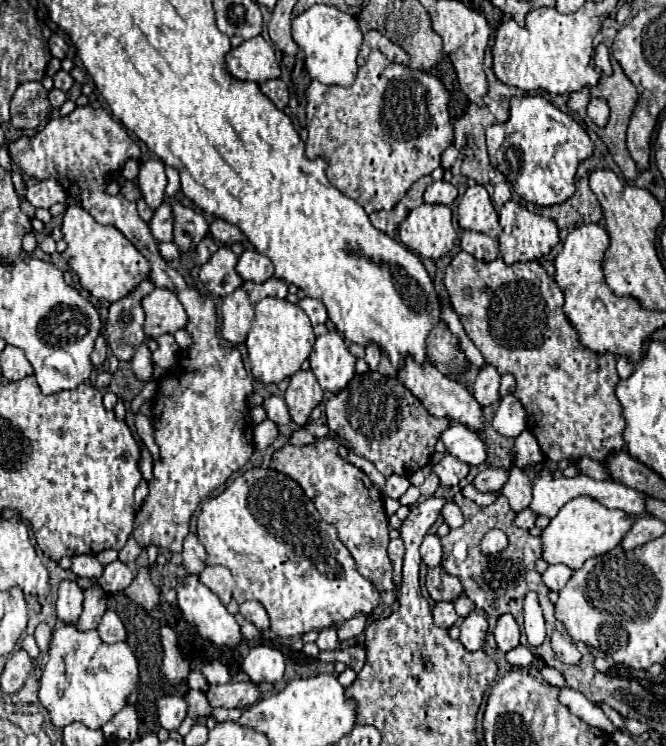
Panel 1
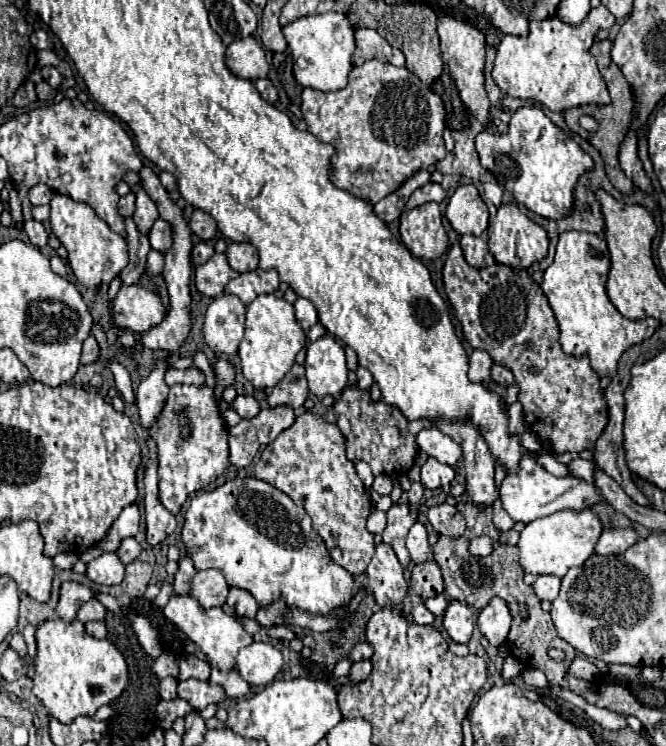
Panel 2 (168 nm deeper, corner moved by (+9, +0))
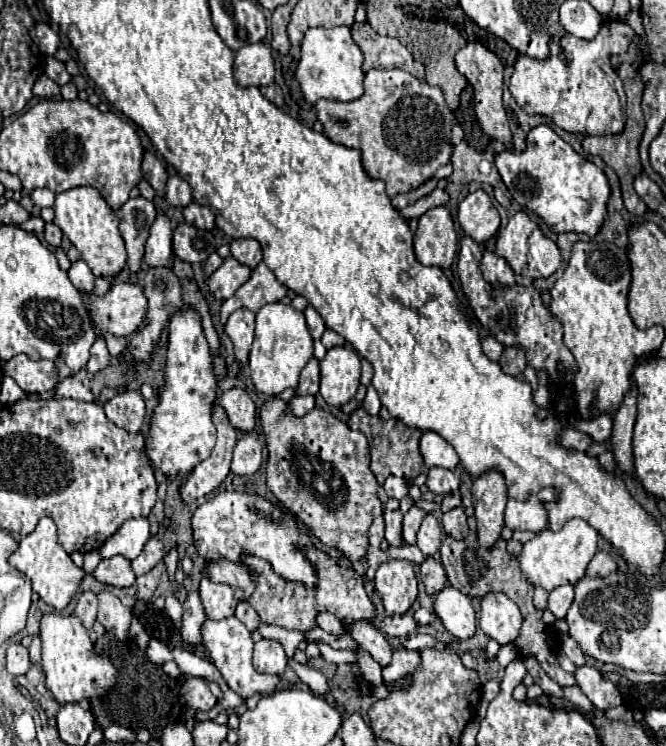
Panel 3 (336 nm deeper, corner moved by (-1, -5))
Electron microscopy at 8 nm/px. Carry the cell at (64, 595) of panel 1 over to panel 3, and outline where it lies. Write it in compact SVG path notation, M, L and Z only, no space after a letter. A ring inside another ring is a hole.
M85 591L75 607L75 615L83 621L87 629L93 627L95 617L97 617L97 595L93 591Z

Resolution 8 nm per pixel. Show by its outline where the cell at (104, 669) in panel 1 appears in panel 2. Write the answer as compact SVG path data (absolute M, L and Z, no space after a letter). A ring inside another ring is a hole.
M45 620L39 624L35 638L37 656L33 694L43 702L49 716L57 718L61 724L71 724L77 716L93 716L97 708L113 702L125 690L129 674L123 654L109 640L89 636L79 620Z

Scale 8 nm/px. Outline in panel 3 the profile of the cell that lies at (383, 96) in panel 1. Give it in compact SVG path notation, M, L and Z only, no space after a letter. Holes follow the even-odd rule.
M371 69L365 73L365 95L361 99L341 103L321 99L317 105L319 121L325 127L325 135L333 143L341 143L345 147L363 151L363 167L373 179L381 179L387 185L387 195L395 197L399 193L407 193L427 179L435 175L439 165L447 165L451 159L451 125L453 113L449 111L443 91L439 87L431 87L421 83L417 77L403 69Z

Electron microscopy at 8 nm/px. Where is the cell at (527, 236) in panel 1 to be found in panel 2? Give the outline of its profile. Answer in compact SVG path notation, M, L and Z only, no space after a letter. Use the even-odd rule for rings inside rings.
M517 204L499 206L493 224L489 224L489 252L495 256L499 264L507 264L513 268L529 268L533 262L539 262L547 256L547 232L527 218Z

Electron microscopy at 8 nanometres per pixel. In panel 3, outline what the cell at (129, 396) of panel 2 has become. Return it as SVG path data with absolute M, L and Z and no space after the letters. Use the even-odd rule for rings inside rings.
M97 337L97 341L91 347L91 357L89 357L85 369L87 369L87 373L97 373L97 371L105 369L109 363L111 363L111 355L107 351L105 339L103 337Z

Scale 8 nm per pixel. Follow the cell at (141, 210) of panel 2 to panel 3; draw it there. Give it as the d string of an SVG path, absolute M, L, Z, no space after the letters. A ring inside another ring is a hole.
M157 215L149 239L145 243L145 257L143 261L147 267L169 267L173 249L171 249L171 225L165 215Z

